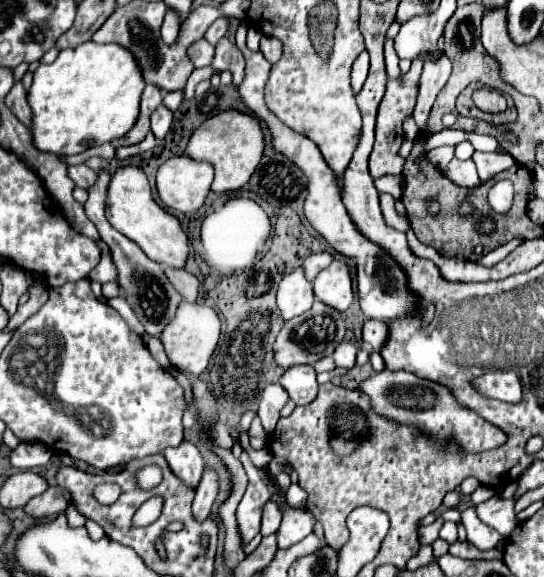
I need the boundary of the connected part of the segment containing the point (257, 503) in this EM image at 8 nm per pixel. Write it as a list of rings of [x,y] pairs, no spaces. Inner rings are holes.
[[[245,451],[241,455],[241,461],[247,471],[249,485],[247,485],[247,491],[245,491],[239,507],[237,507],[237,521],[239,521],[243,543],[249,543],[259,533],[263,503],[267,503],[267,499],[271,499],[271,491],[269,491],[267,483],[263,481],[259,469],[253,467],[253,463]]]

